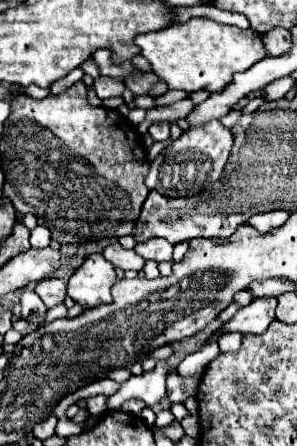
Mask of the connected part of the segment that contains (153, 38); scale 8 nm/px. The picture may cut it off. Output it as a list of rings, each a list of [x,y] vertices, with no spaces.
[[[191,18],[183,24],[171,24],[157,32],[139,34],[135,44],[139,46],[141,56],[149,60],[151,70],[165,80],[169,88],[185,92],[221,92],[223,86],[231,82],[235,72],[245,72],[267,56],[259,34],[251,28],[241,30],[237,26],[219,24],[211,18]]]

